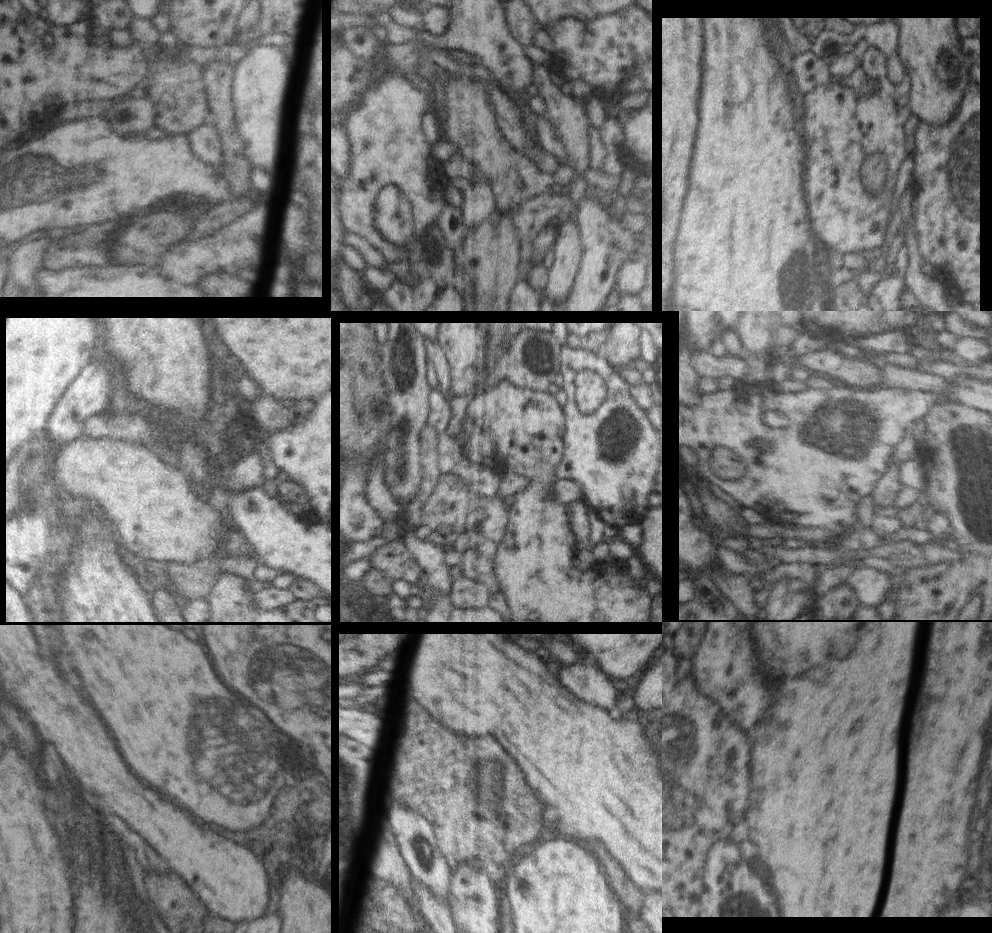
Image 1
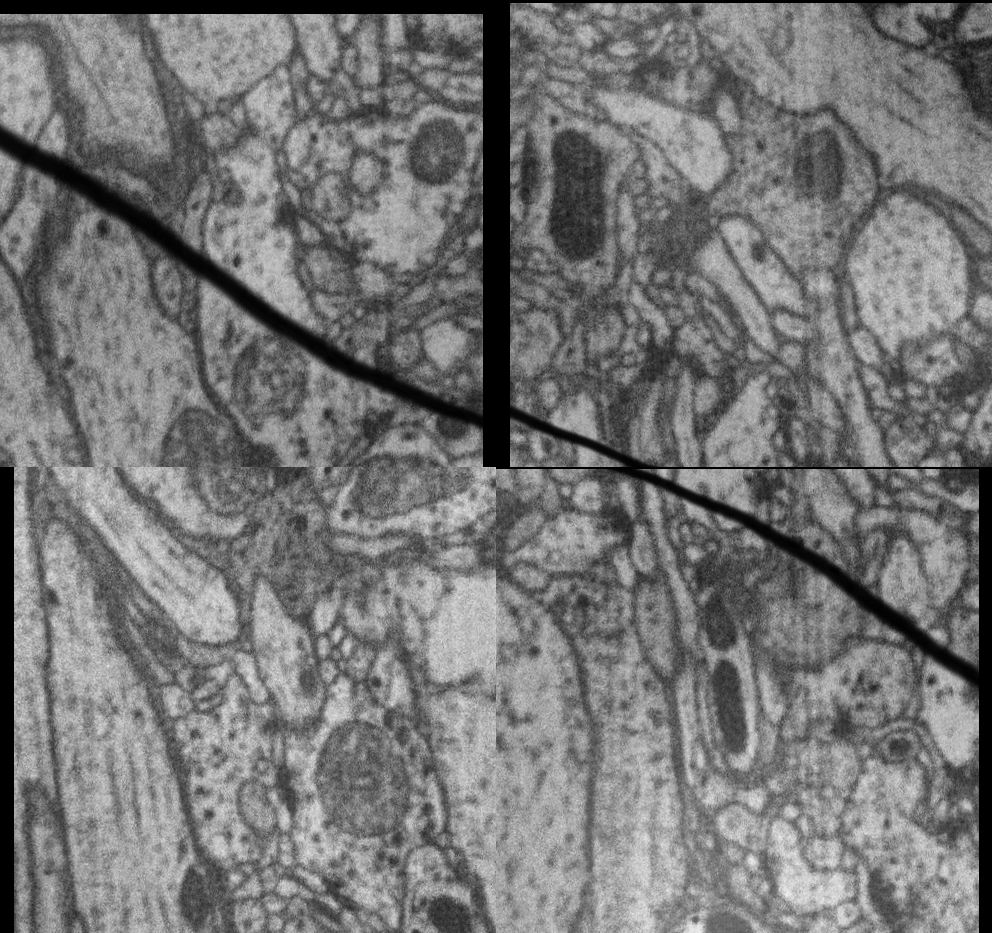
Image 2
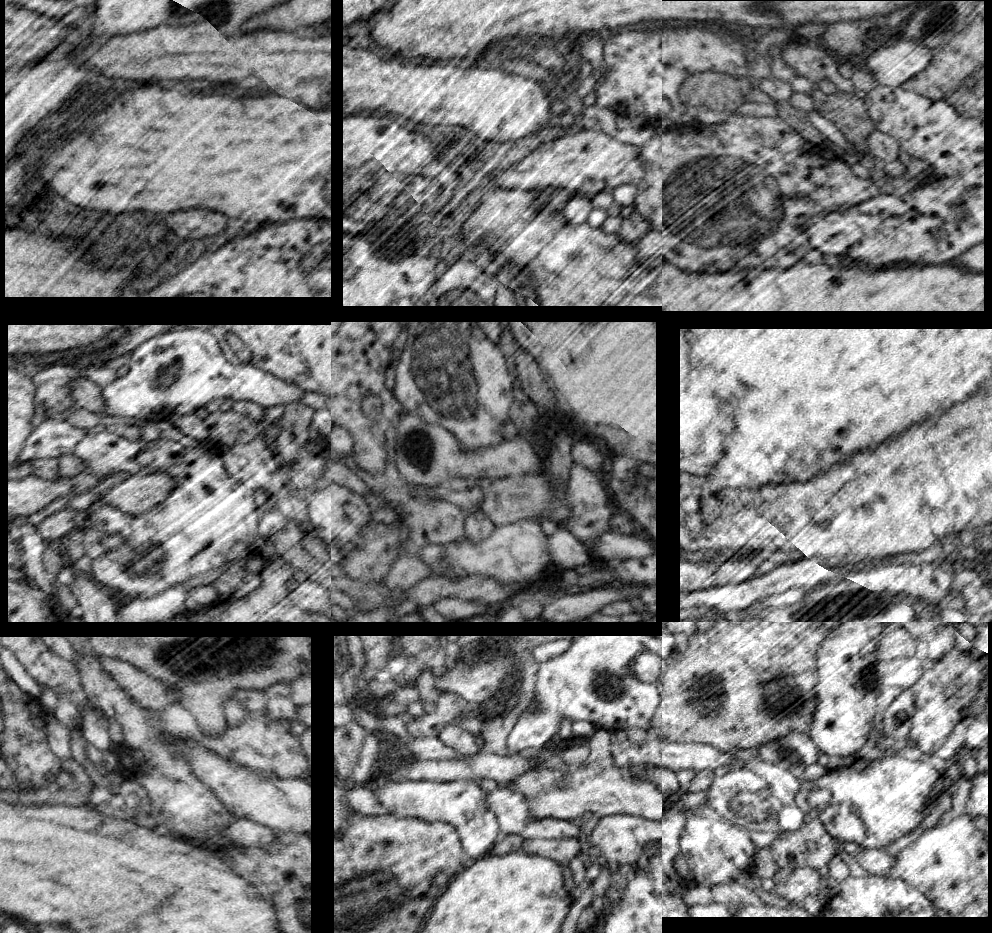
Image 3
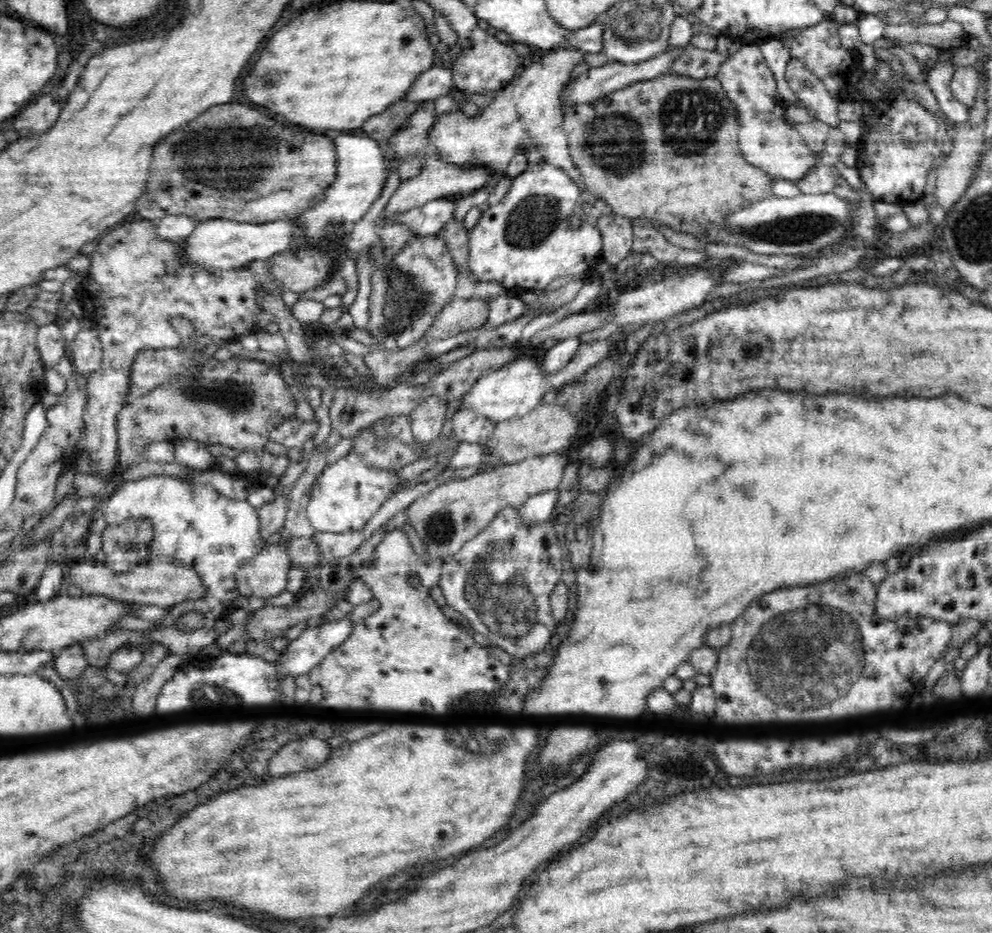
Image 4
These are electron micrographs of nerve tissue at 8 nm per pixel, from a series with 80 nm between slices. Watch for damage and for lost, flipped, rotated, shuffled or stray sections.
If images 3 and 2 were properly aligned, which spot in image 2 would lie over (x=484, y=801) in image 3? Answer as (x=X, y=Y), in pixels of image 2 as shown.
(x=794, y=325)

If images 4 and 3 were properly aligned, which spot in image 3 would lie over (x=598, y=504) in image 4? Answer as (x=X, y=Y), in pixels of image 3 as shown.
(x=559, y=403)

